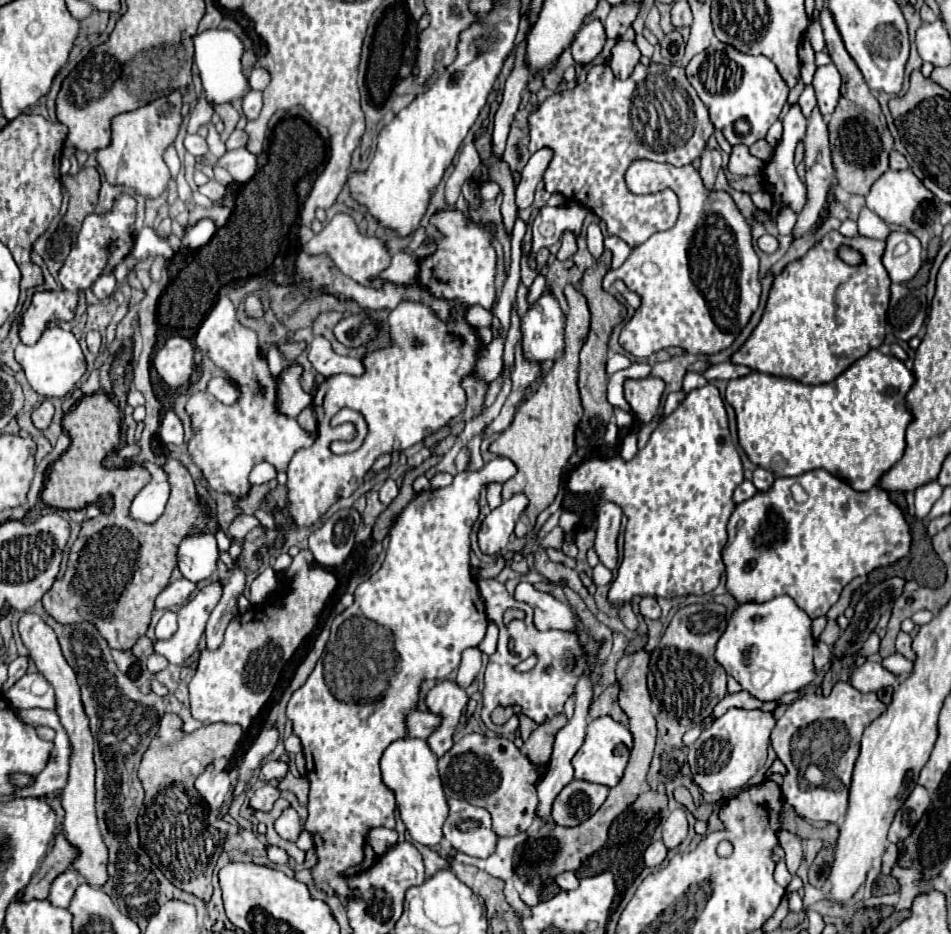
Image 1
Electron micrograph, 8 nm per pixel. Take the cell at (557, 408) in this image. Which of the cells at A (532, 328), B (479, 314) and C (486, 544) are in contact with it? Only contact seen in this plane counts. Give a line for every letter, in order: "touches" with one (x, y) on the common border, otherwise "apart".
A: touches (564, 343)
B: apart
C: touches (522, 510)

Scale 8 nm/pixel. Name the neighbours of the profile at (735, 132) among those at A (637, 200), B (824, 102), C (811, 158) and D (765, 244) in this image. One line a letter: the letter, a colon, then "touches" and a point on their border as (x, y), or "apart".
A: touches (699, 97)
B: apart
C: apart
D: apart

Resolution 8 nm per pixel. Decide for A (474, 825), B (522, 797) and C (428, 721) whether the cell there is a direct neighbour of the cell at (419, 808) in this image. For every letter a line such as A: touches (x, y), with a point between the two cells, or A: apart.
A: touches (445, 819)
B: touches (440, 779)
C: touches (417, 737)

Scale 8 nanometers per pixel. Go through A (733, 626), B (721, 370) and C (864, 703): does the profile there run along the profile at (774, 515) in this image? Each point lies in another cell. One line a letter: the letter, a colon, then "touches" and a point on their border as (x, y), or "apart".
A: touches (778, 596)
B: apart
C: apart

